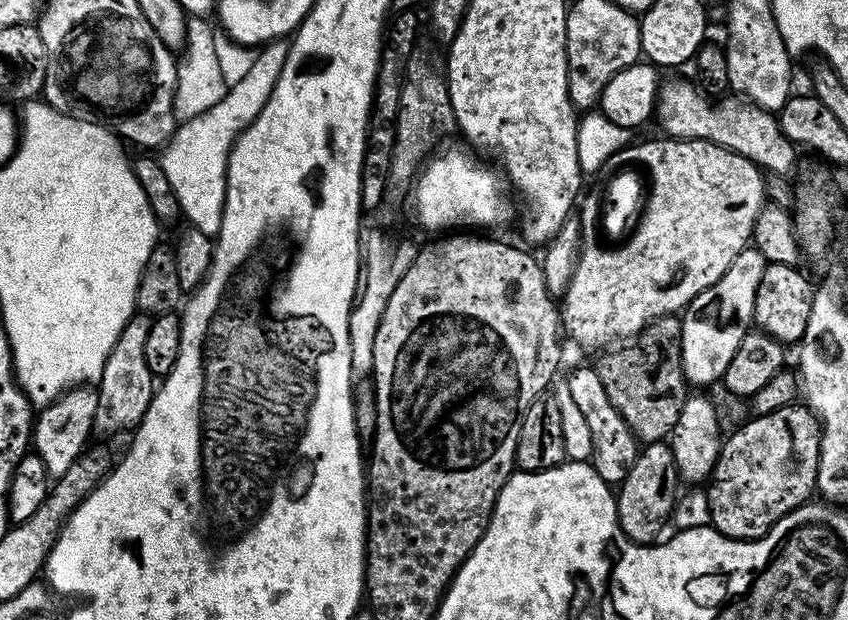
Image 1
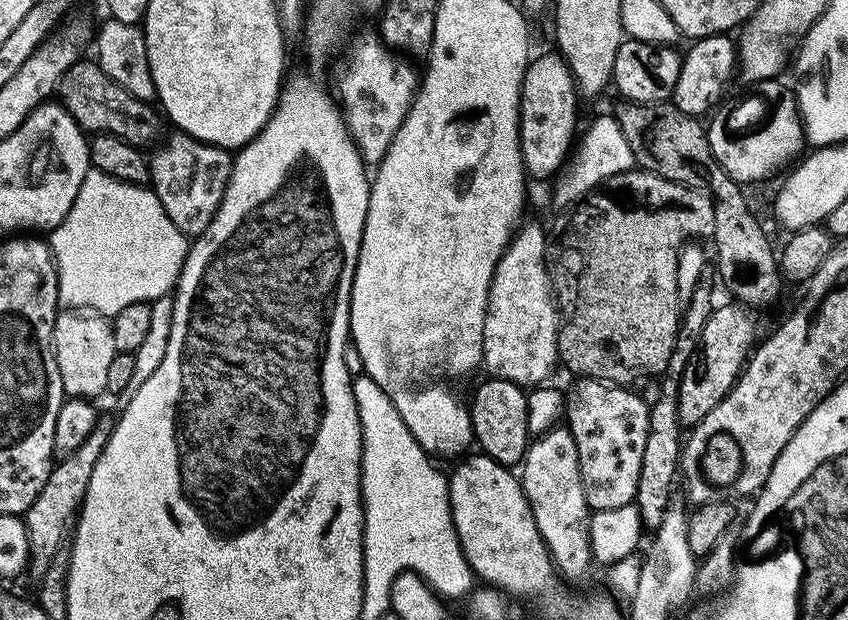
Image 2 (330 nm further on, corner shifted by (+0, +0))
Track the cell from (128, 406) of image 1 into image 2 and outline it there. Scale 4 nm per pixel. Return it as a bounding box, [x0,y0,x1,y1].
[23,415,113,578]

